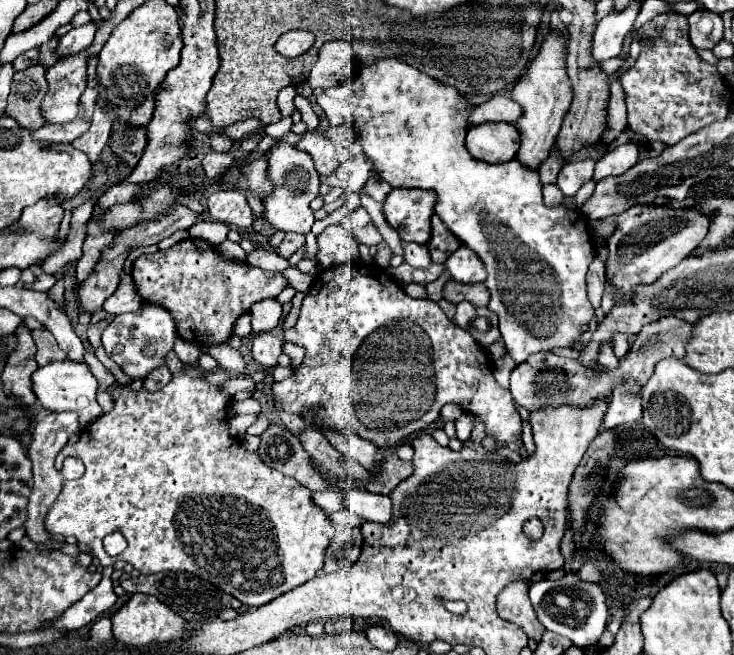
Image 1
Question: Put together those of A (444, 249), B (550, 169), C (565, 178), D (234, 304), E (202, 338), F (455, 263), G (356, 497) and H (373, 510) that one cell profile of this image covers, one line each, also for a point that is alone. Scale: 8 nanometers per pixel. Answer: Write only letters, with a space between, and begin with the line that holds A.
A
B
C
D E
F
G H

